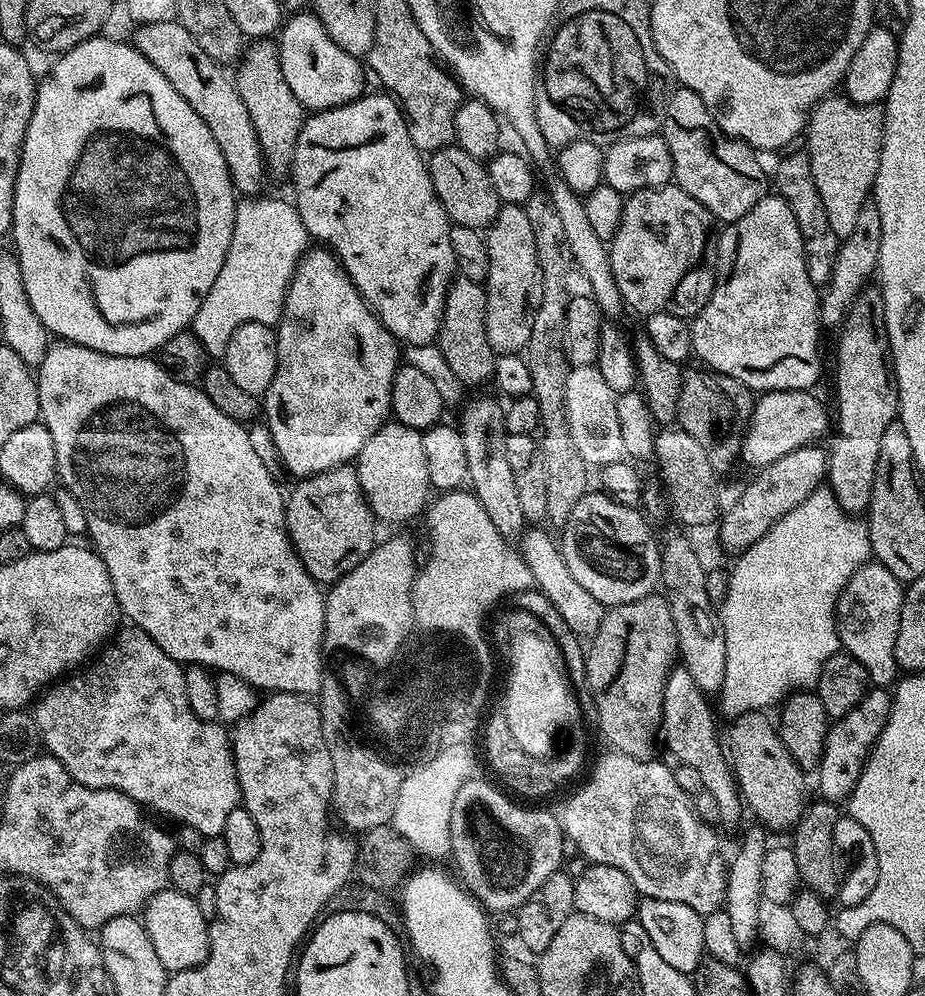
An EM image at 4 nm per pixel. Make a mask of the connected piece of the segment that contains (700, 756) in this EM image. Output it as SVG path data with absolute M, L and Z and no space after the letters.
M683 666L673 668L663 694L662 740L663 743L665 740L677 763L696 769L702 779L703 788L717 799L719 825L732 828L744 815L743 797L740 795L727 751L721 737L720 740L718 738L714 716L707 700L707 695L694 682L690 672Z

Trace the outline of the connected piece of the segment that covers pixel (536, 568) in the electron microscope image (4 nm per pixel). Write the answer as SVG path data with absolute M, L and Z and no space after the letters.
M540 526L529 527L522 537L521 543L523 544L520 545L523 560L530 566L533 585L542 594L546 594L546 598L550 598L550 602L554 602L554 610L558 610L558 614L562 614L566 626L570 626L574 635L591 638L602 626L606 606L602 602L598 602L598 598L594 598L594 594L589 594L578 583L578 578L574 578L574 574L570 574L570 566L566 566L564 556L560 553L559 543L555 539L551 540L542 529L544 528Z

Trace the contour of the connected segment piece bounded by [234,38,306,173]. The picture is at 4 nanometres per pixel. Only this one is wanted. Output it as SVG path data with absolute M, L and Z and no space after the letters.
M268 38L257 39L253 44L256 45L239 57L240 69L234 72L234 83L242 102L246 102L246 110L250 110L250 122L254 122L267 167L287 173L292 167L294 146L304 125L306 110L298 98L294 98L294 90L290 90L286 78L282 78L279 47Z

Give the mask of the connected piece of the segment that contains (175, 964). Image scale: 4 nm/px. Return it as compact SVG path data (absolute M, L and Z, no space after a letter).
M169 886L164 891L154 894L142 912L144 928L154 942L154 951L158 953L158 962L171 974L185 972L204 964L208 960L210 942L208 941L209 921L202 918L195 896L187 896Z

